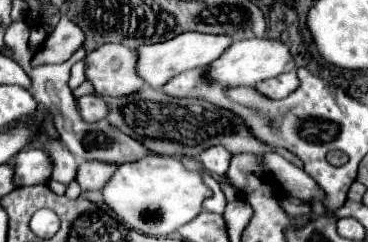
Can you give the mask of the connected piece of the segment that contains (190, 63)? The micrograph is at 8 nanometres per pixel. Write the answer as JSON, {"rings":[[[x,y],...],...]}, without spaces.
{"rings":[[[182,33],[176,35],[170,41],[164,43],[154,43],[154,45],[144,45],[138,47],[138,75],[150,85],[150,87],[162,87],[166,85],[172,77],[180,75],[182,71],[196,69],[196,67],[206,67],[214,59],[218,59],[228,47],[232,39],[228,35],[206,35],[206,33]]]}

